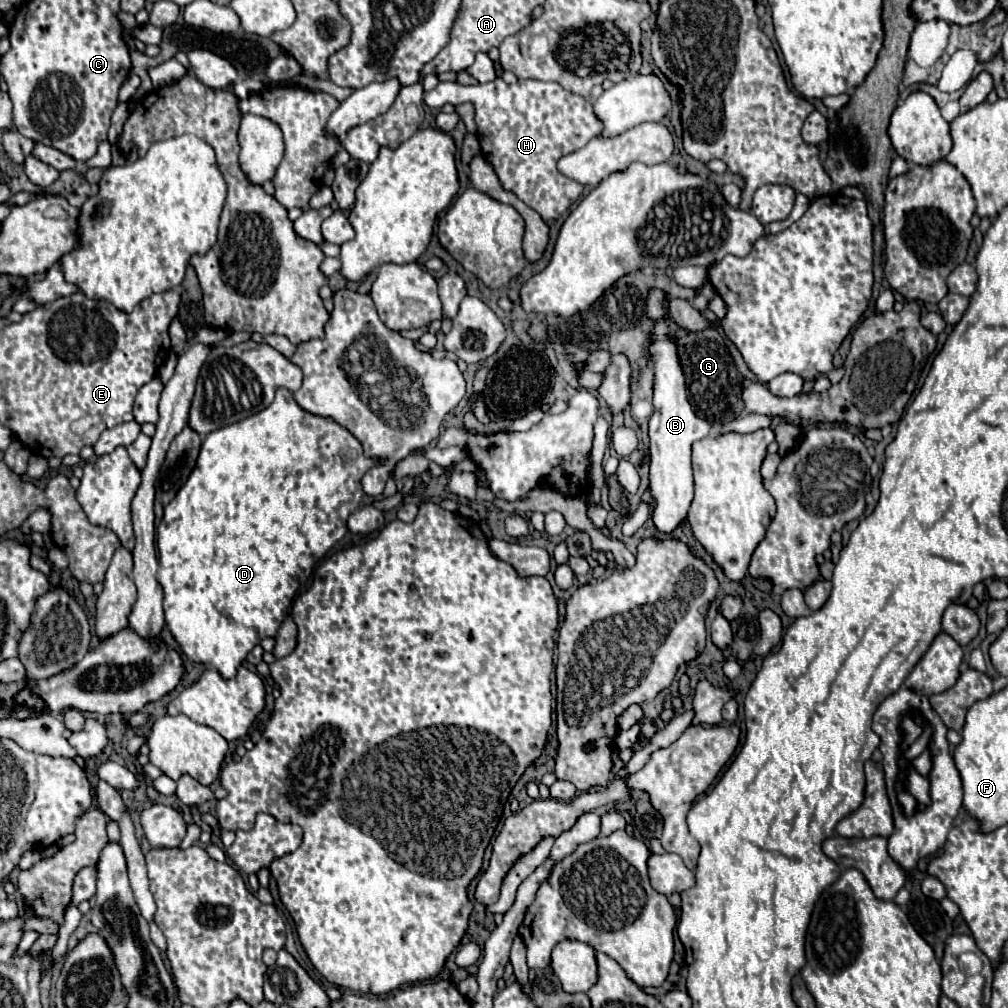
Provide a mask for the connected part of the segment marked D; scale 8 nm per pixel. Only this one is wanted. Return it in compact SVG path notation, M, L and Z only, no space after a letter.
M279 389L275 395L275 401L267 409L263 409L239 423L211 431L205 437L193 473L189 475L187 483L179 489L175 499L165 507L165 515L157 527L157 551L159 551L157 581L161 583L163 593L165 593L165 599L163 599L165 621L167 621L171 635L179 643L179 649L185 653L187 659L191 659L193 663L203 663L203 665L215 669L223 679L231 679L237 675L237 667L245 661L245 655L263 637L277 635L277 629L283 623L283 619L287 617L289 607L291 607L293 597L299 591L299 587L311 577L317 561L347 533L347 517L351 515L351 511L357 511L357 507L363 499L361 477L375 463L377 463L377 459L365 457L361 443L353 435L349 435L349 431L345 427L341 427L331 417L313 415L313 413L301 409L297 405L293 393L287 389Z

